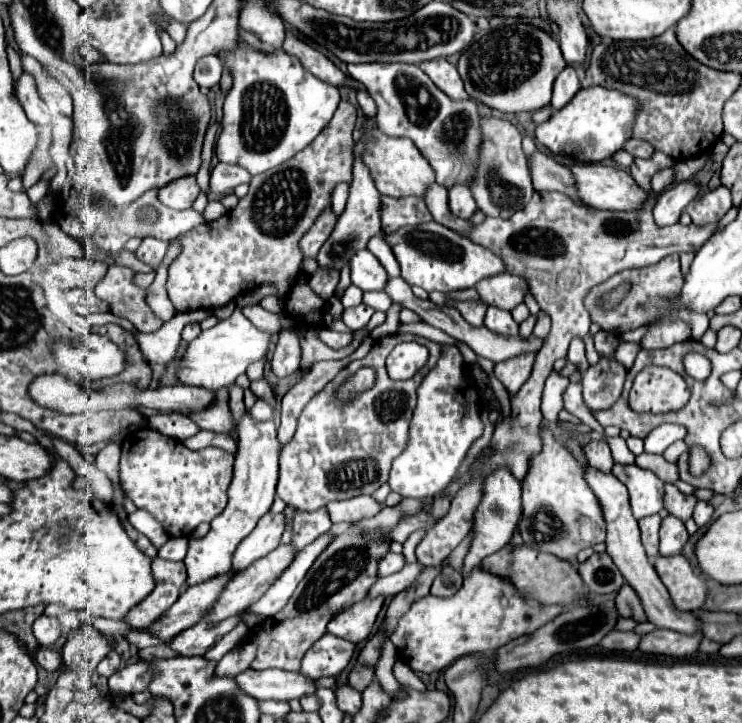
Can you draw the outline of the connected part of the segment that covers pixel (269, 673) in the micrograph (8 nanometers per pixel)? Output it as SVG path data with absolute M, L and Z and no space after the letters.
M244 670L236 674L236 684L240 692L256 698L256 700L292 700L302 698L306 694L314 694L312 680L302 676L300 672L284 672L284 670Z

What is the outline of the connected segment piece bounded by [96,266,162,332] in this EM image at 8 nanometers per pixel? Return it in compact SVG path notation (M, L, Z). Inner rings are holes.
M112 266L96 286L96 296L110 306L110 312L134 324L138 332L156 332L162 320L146 302L148 288L134 284L134 270L128 266Z

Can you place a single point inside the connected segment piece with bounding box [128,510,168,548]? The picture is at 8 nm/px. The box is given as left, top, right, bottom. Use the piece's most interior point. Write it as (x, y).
(143, 522)

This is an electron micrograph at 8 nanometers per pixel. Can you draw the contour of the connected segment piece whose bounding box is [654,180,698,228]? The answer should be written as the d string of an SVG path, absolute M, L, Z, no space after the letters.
M688 180L688 182L680 182L672 188L668 188L666 192L662 192L656 200L654 206L654 222L656 226L664 228L670 224L676 224L682 210L692 202L692 198L698 194L698 188Z

